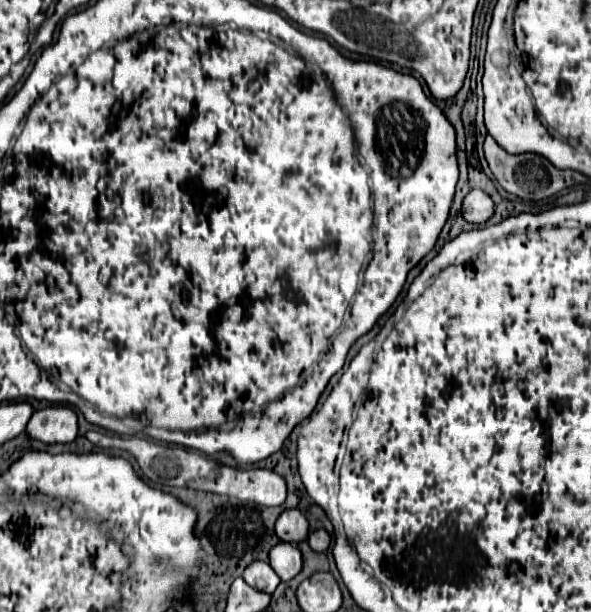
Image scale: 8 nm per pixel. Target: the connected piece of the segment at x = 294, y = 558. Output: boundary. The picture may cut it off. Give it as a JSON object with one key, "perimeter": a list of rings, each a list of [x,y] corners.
{"perimeter":[[[278,543],[270,549],[270,565],[282,581],[290,581],[302,569],[302,553],[292,543]]]}

